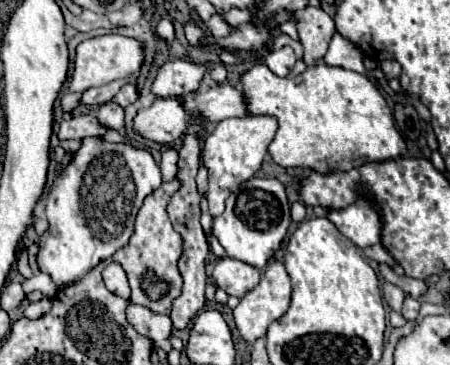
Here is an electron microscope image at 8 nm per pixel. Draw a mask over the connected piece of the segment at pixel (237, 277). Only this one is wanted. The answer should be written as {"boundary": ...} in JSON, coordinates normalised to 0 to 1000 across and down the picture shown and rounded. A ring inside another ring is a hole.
{"boundary":[[[496,701],[482,712],[469,756],[473,756],[482,789],[491,789],[509,811],[527,811],[527,816],[544,811],[580,767],[580,745],[571,734],[562,734],[536,712],[509,707],[509,701]]]}

